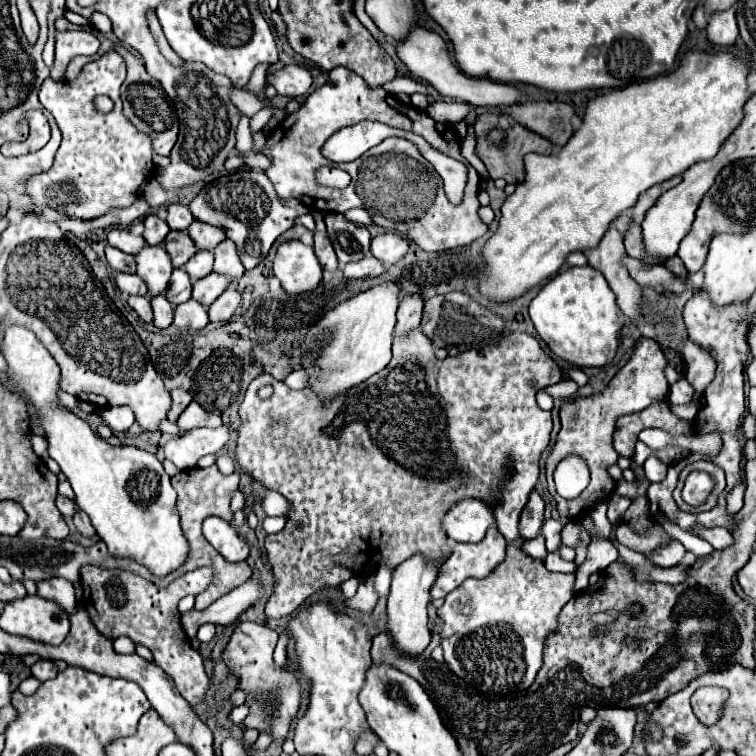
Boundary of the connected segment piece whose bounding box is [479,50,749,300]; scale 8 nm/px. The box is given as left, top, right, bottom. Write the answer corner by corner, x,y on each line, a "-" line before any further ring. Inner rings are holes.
689,50
679,68
667,76
657,76
657,78
651,78
651,80
645,80
645,82
637,82
637,84
629,84
627,88
619,88
619,90
611,90
603,96
597,96
593,100
589,100
587,104
587,110
585,110
585,116
583,116
583,126
571,136
571,140
561,148
557,150
555,154
549,154
549,156
543,156
543,154
527,154
525,158
525,180
517,186
517,190
507,196
505,204
501,206
501,220
499,220
499,228
497,232
487,240
485,248
483,248
483,256
485,256
485,262
487,262
487,268
485,272
479,276
481,278
481,286
479,290
489,296
489,298
495,298
495,300
511,300
515,296
521,296
525,294
531,286
543,282
545,278
553,276
555,272
559,272
559,268
563,266
565,258
569,252
575,252
575,250
585,250
585,248
593,248
599,244
601,236
607,232
609,224
619,216
619,212
625,212
627,208
631,208
639,194
643,194
647,188
659,184
659,182
665,182
677,174
683,174
691,164
695,162
703,162
703,160
709,160
713,158
719,148
723,146
725,138
741,124
741,118
743,118
743,106
747,102
747,76
749,76
749,64
745,60
741,60
739,56
731,54
731,52
699,52
699,50

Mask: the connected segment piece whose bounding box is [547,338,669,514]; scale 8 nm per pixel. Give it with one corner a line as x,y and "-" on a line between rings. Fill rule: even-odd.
639,338
629,362
615,374
615,378
609,382
609,386
603,392
581,398
581,406
575,400
563,400
563,404
561,404
561,432
557,436
557,444
553,446
551,456
547,458
549,492
557,500
559,514
579,514
579,512
583,514
587,508
591,510
597,502
605,500
613,492
615,480
607,474
607,466
615,464
619,458
619,454
611,446
611,434
615,430
615,424
621,416
645,410
647,406
661,402
667,396
669,382
665,378
665,366
667,366
667,360
665,360
659,344
651,338
-
569,454
579,454
591,470
589,486
581,492
579,498
573,498
573,500
561,498
555,492
555,482
553,482
555,466

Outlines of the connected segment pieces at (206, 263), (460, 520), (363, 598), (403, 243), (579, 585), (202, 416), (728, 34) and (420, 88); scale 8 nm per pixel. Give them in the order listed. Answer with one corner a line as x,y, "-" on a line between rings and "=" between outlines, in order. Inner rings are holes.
209,250
195,252
195,256
185,264
185,270
191,276
191,282
197,282
199,278
207,276
213,270
213,252
=
481,500
459,502
441,522
447,536
455,542
481,542
493,524
493,510
=
367,574
363,578
363,582
359,584
357,594
351,600
347,600
347,606
357,608
361,612
371,612
375,608
375,604
377,604
377,598
379,596
375,592
375,574
=
385,232
371,240
371,254
379,258
383,264
397,264
407,252
409,252
409,240
399,234
=
607,538
591,540
589,550
587,550
587,560
577,568
577,580
575,580
575,594
585,590
589,586
589,576
601,568
607,568
611,562
617,560
617,550
=
193,400
179,416
177,426
183,430
193,430
199,426
221,426
221,416
215,412
207,412
199,402
=
721,10
721,14
709,16
705,32
707,32
709,42
713,44
719,44
719,46
735,44
735,38
739,36
735,10
=
395,76
393,80
385,82
383,88
389,90
391,94
401,94
401,92
405,92
405,94
414,94
417,92
425,94
430,98
426,85
421,82
415,82
413,78
407,78
407,76

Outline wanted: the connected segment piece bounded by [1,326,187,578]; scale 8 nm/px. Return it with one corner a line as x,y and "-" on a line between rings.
7,326
1,354
7,362
5,374
9,384
37,408
49,442
49,456
61,466
75,492
77,506
89,514
93,528
109,552
145,564
159,578
177,570
187,558
187,540
175,508
177,494
157,456
135,446
111,446
85,420
67,410
59,402
61,370
29,328

